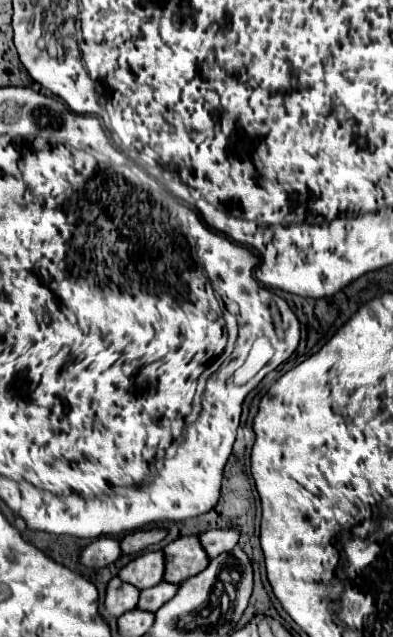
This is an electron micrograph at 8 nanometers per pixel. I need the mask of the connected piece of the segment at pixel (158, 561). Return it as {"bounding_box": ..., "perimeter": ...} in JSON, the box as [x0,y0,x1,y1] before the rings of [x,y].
{"bounding_box":[119,551,165,589],"perimeter":[[[153,551],[153,553],[143,553],[135,559],[131,559],[121,571],[119,577],[137,589],[147,589],[163,581],[163,571],[165,571],[165,559],[163,551]]]}

